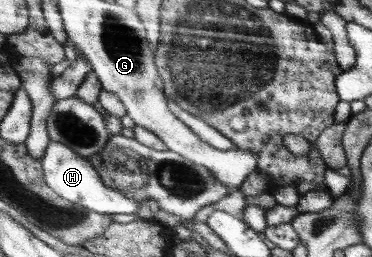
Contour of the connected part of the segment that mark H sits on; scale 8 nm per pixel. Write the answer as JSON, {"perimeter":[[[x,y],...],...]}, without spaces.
{"perimeter":[[[50,141],[45,153],[40,158],[40,162],[43,165],[47,185],[56,194],[71,203],[76,203],[89,211],[100,214],[132,214],[141,207],[122,191],[105,184],[98,170],[92,166],[92,162],[64,143]]]}

